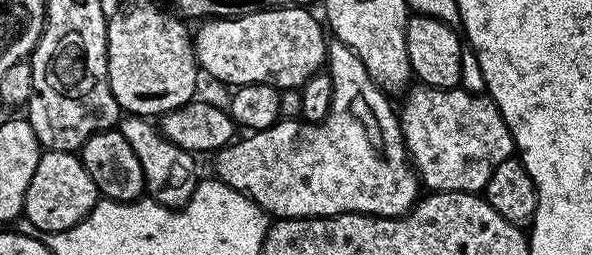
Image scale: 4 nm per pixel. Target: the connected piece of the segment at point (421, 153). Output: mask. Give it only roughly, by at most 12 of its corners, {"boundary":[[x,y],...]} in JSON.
{"boundary":[[416,85],[398,111],[429,192],[483,192],[513,158],[483,94]]}

